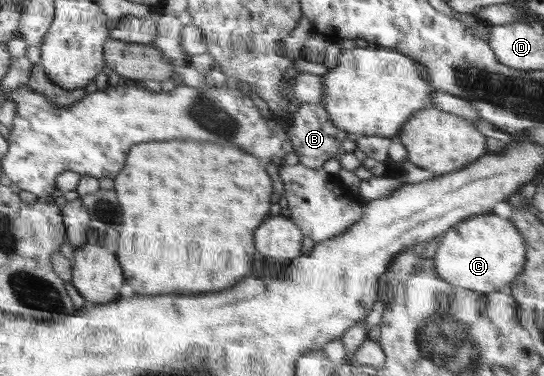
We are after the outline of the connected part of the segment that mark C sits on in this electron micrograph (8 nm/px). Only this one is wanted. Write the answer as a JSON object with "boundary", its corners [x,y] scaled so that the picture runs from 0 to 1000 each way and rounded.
{"boundary":[[[906,561],[862,577],[816,617],[794,684],[798,721],[833,761],[871,777],[932,771],[967,699],[967,649],[960,622],[934,582]]]}

